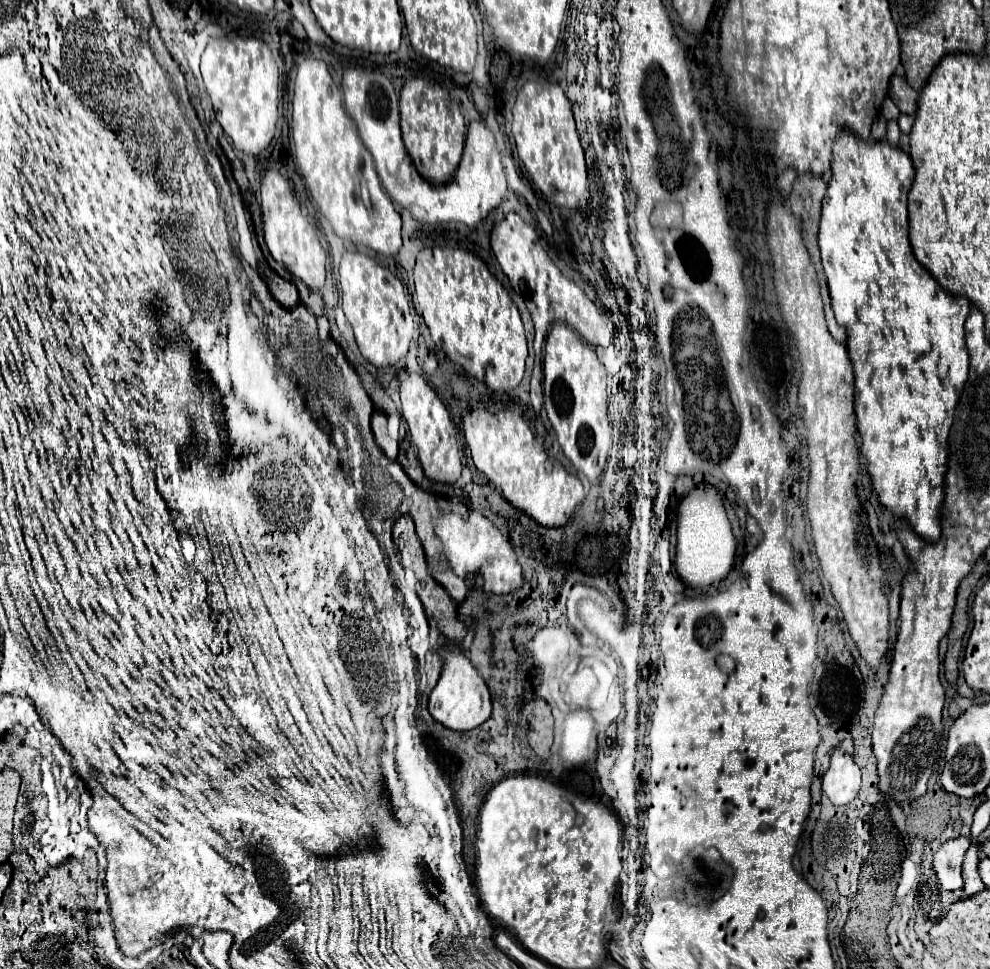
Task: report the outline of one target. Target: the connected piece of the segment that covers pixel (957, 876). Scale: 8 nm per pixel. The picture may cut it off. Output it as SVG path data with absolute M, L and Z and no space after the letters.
M956 837L950 839L948 843L942 843L932 859L932 867L936 871L936 877L940 881L940 885L946 891L956 891L962 889L964 879L962 879L962 861L964 855L970 847L970 837Z

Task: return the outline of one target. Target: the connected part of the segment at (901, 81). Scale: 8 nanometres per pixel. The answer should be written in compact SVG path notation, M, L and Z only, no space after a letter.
M892 77L890 81L890 91L888 91L890 99L898 105L898 109L906 115L914 115L916 113L916 105L918 105L918 93L912 91L912 87L908 87L904 77Z

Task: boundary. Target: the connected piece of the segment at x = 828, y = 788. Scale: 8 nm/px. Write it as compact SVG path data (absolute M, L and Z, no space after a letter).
M836 749L828 771L822 775L822 791L834 805L850 803L860 789L860 767L844 749Z

